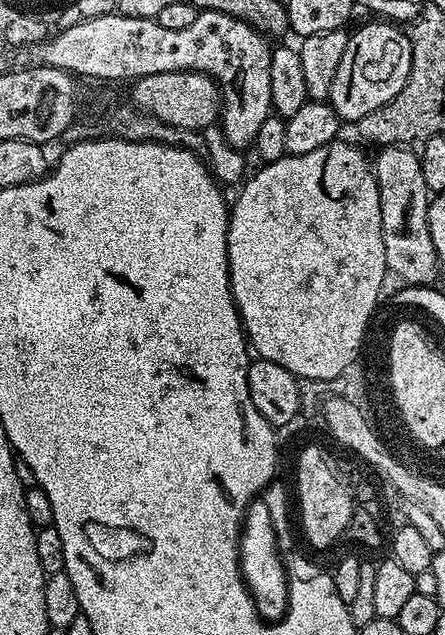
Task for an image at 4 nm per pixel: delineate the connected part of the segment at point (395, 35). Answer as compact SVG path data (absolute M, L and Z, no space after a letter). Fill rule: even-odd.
M373 22L377 23L365 23L350 34L347 49L343 49L343 61L335 69L335 81L331 81L327 102L338 120L345 122L346 119L350 125L392 102L412 75L410 36L392 22Z

